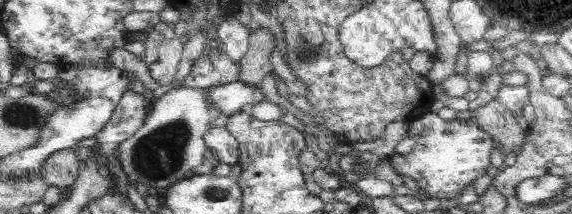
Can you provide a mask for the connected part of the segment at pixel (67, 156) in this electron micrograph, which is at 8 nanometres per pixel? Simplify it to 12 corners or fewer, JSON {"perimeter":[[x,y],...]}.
{"perimeter":[[74,149],[47,158],[40,175],[49,186],[70,188],[79,162]]}

